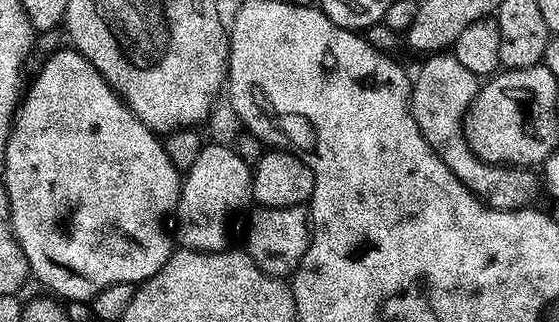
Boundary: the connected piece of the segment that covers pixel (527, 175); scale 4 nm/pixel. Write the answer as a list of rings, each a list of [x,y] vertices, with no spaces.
[[[435,52],[415,74],[415,82],[410,83],[411,113],[417,120],[421,136],[437,152],[439,159],[465,184],[476,198],[492,206],[494,210],[521,210],[532,205],[535,193],[541,190],[541,182],[536,171],[531,168],[516,168],[506,164],[487,162],[473,152],[463,134],[464,118],[471,102],[479,94],[480,75],[469,72],[461,65],[454,53]]]

